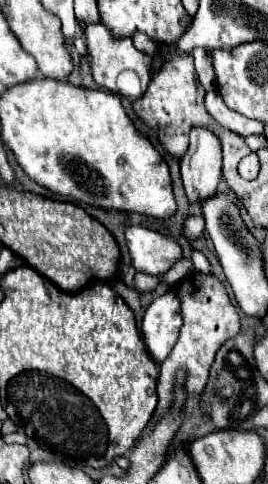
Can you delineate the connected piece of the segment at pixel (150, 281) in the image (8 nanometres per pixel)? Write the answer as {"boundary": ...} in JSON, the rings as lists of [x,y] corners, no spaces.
{"boundary":[[[137,273],[135,279],[133,279],[133,287],[135,287],[135,291],[143,293],[143,291],[149,291],[149,289],[155,289],[159,281],[161,281],[161,275],[153,277],[153,275],[139,275]]]}

